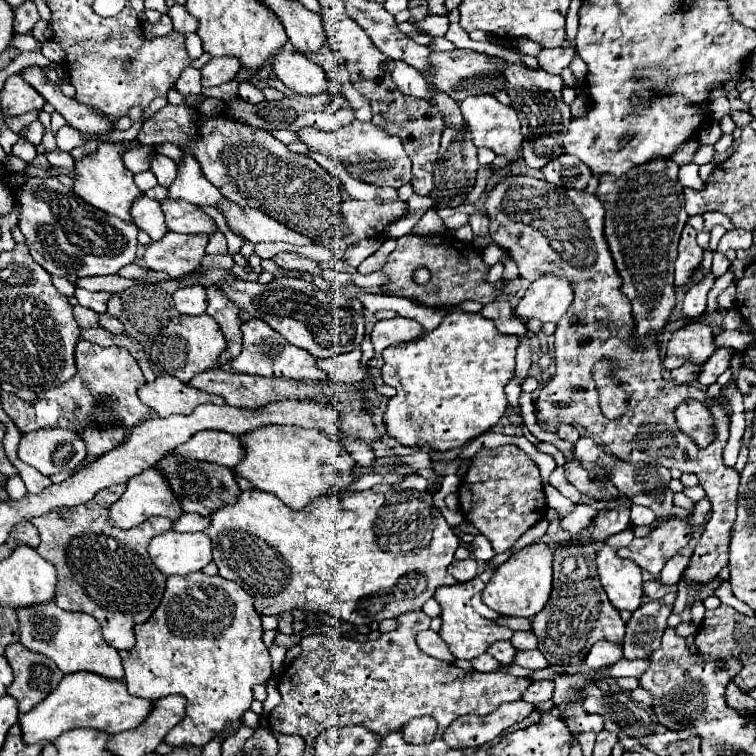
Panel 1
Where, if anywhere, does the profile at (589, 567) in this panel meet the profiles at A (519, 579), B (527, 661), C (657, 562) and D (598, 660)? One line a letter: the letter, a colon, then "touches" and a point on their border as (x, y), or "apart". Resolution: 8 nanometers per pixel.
A: touches (551, 584)
B: touches (544, 657)
C: apart
D: touches (599, 641)

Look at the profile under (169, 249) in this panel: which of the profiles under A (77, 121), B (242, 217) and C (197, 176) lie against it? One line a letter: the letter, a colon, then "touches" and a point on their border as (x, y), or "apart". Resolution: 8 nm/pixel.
A: apart
B: apart
C: apart

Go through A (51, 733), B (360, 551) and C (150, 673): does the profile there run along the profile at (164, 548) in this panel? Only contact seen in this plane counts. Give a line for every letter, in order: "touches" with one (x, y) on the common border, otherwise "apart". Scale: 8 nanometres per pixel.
A: apart
B: touches (211, 543)
C: touches (183, 575)

